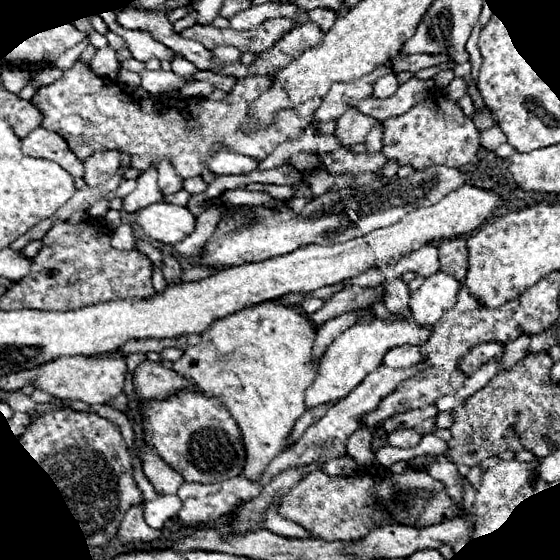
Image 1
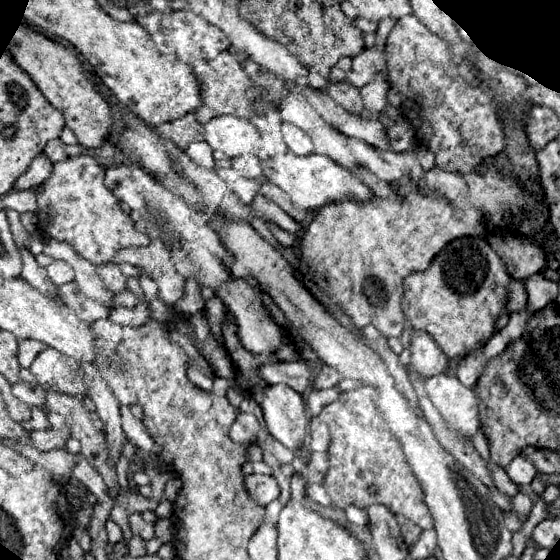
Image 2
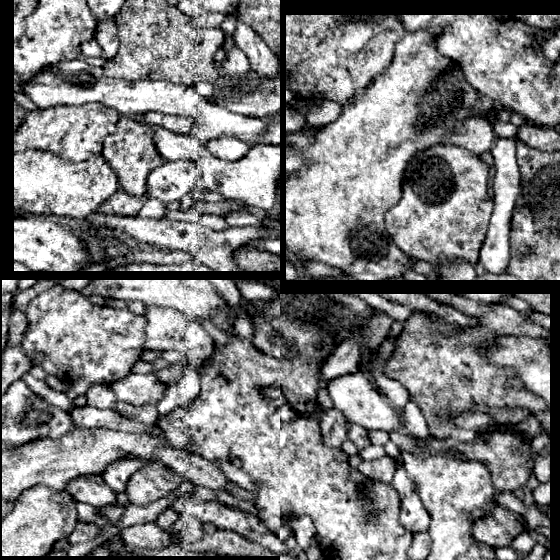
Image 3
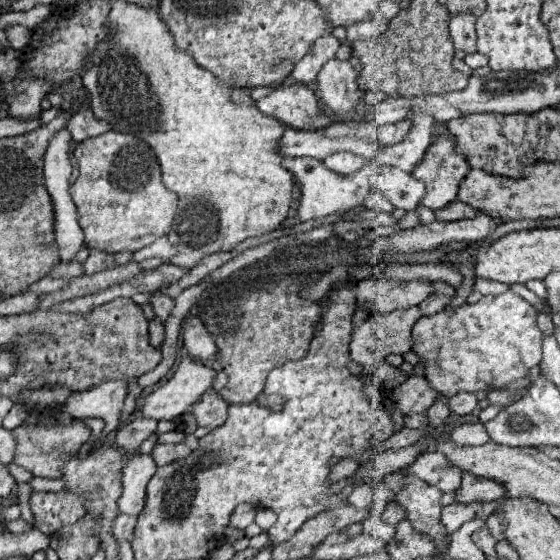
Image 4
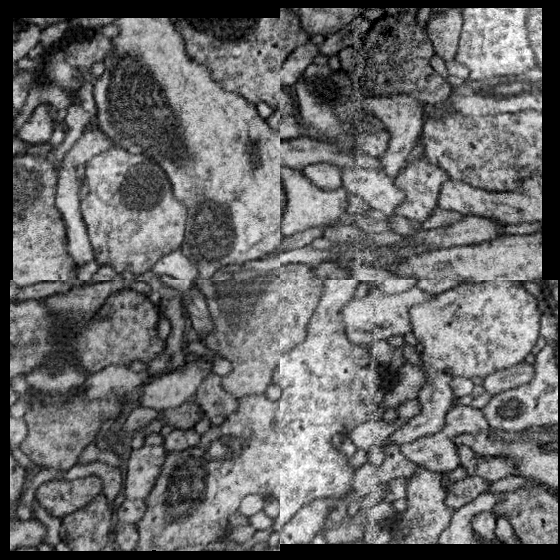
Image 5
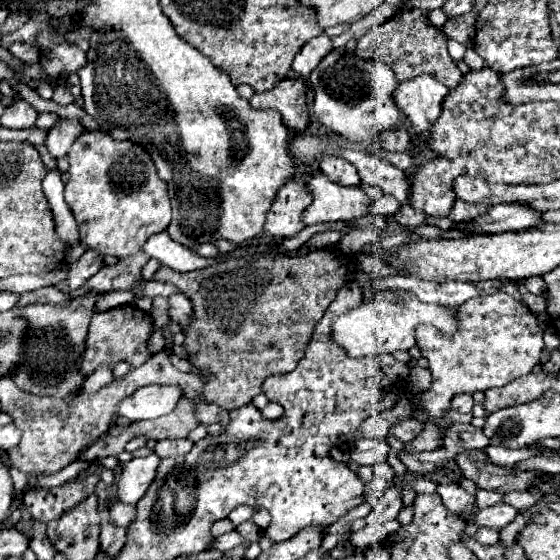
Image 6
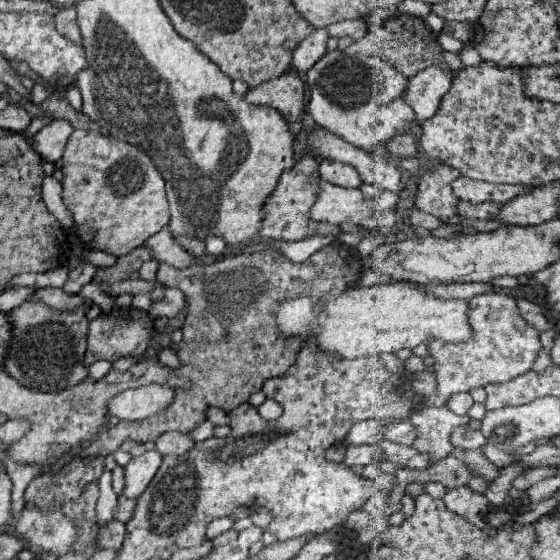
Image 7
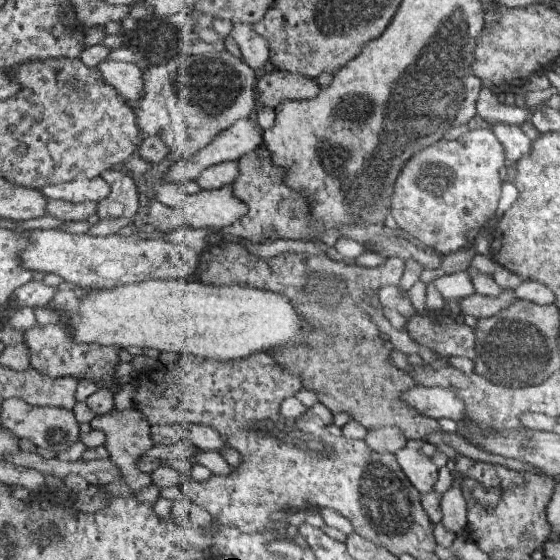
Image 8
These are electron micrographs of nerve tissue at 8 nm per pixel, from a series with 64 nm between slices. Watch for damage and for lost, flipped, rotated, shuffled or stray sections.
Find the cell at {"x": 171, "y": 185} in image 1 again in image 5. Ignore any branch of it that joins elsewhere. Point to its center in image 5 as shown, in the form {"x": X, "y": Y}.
{"x": 214, "y": 402}

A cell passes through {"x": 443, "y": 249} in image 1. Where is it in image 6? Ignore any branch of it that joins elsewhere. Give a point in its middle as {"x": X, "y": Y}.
{"x": 461, "y": 211}

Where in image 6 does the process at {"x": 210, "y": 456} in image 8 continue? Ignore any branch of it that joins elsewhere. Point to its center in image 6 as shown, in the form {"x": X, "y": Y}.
{"x": 368, "y": 453}

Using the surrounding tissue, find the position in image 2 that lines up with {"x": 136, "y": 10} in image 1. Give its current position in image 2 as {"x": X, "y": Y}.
{"x": 100, "y": 528}

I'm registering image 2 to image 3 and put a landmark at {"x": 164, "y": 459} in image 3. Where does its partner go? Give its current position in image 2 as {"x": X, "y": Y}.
{"x": 77, "y": 360}

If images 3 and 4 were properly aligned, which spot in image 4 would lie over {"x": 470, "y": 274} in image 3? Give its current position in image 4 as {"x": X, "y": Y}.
{"x": 95, "y": 260}

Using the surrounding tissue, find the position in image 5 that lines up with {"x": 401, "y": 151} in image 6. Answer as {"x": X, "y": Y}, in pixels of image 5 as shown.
{"x": 383, "y": 159}

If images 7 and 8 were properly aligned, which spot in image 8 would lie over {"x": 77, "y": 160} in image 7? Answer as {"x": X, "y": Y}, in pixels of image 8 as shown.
{"x": 482, "y": 160}

